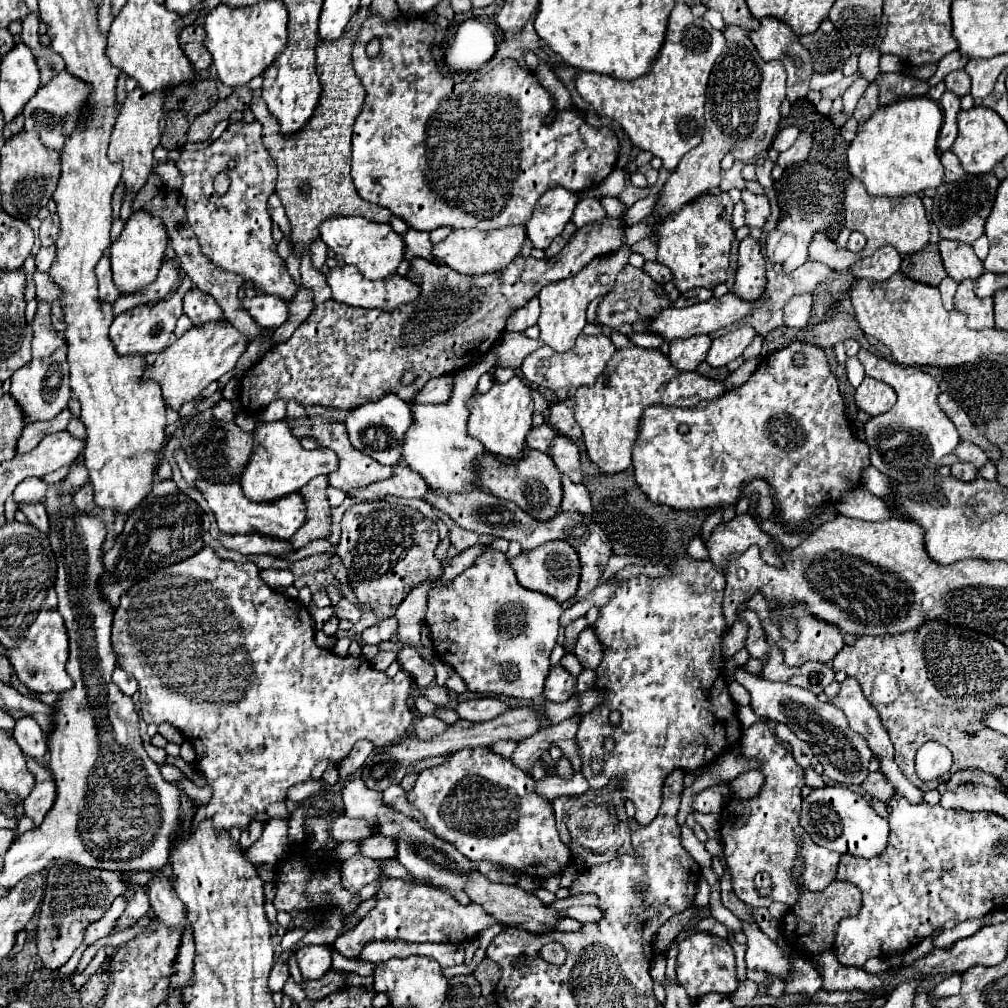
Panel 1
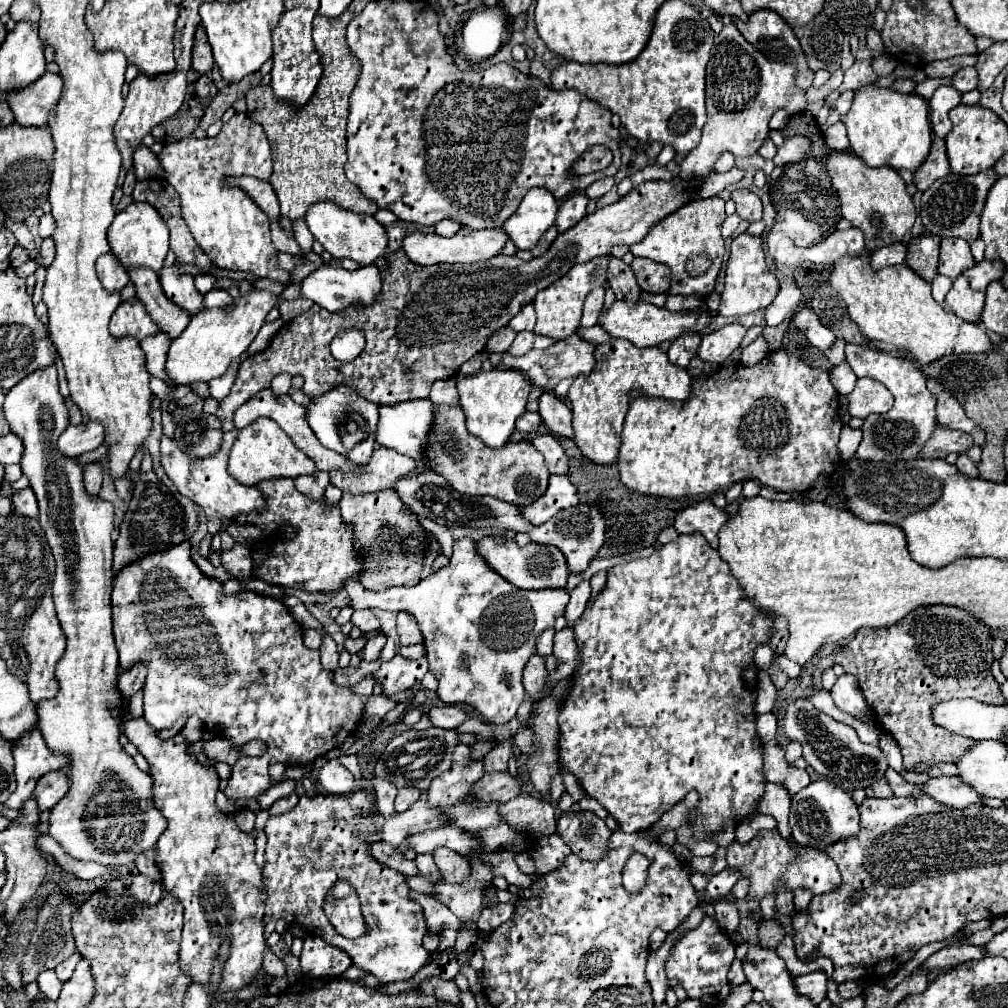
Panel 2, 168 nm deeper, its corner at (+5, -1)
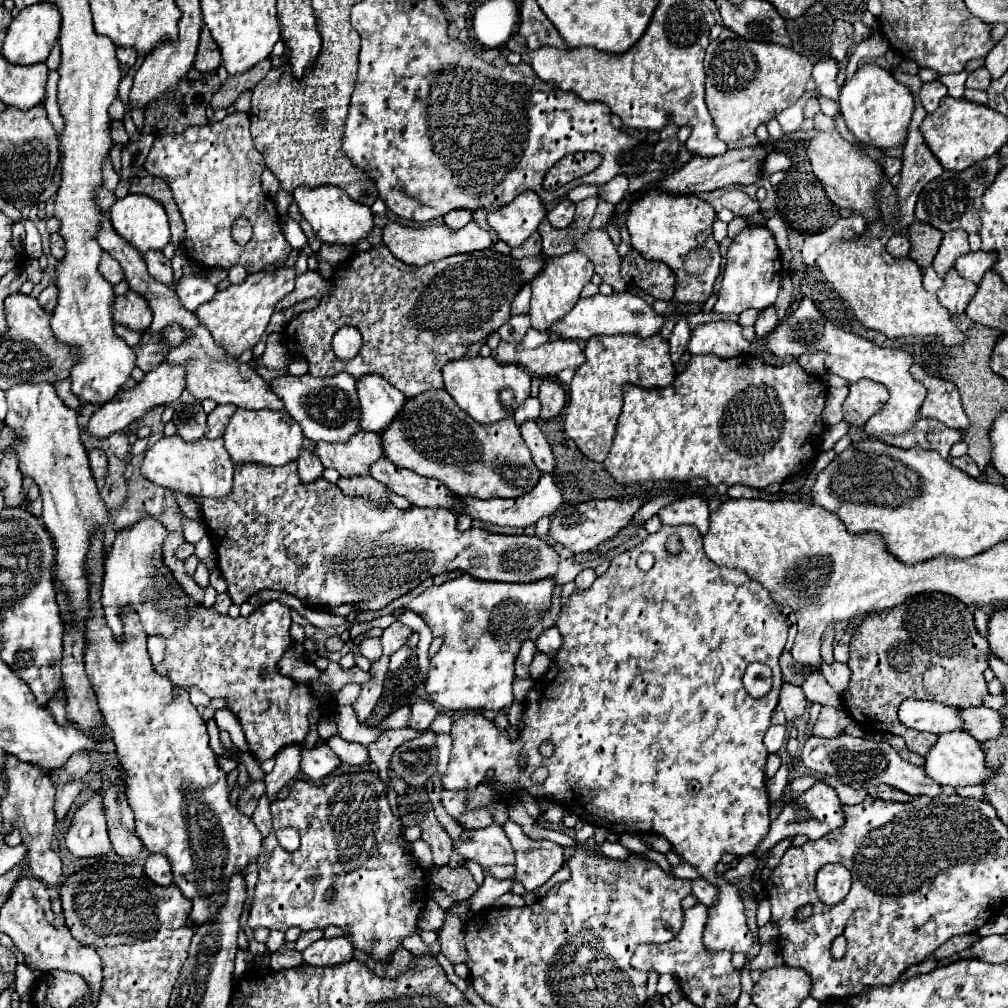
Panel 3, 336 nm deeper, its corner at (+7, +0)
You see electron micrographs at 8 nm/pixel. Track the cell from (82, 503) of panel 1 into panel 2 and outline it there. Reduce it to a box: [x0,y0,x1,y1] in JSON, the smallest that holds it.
[84,462,104,496]

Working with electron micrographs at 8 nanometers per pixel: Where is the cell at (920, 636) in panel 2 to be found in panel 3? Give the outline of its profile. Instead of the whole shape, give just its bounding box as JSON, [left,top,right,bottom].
[842,593,988,755]

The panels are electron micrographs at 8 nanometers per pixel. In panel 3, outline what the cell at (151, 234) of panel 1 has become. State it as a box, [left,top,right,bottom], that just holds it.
[110,193,170,253]

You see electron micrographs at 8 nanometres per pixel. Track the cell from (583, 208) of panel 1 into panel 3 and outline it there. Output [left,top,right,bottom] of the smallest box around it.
[548,199,574,229]

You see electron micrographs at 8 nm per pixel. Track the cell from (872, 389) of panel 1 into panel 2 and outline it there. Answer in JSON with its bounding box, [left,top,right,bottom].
[848,378,894,418]

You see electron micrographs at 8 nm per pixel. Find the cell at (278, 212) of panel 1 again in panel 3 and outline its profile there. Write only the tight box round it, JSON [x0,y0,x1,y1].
[262,169,280,197]

